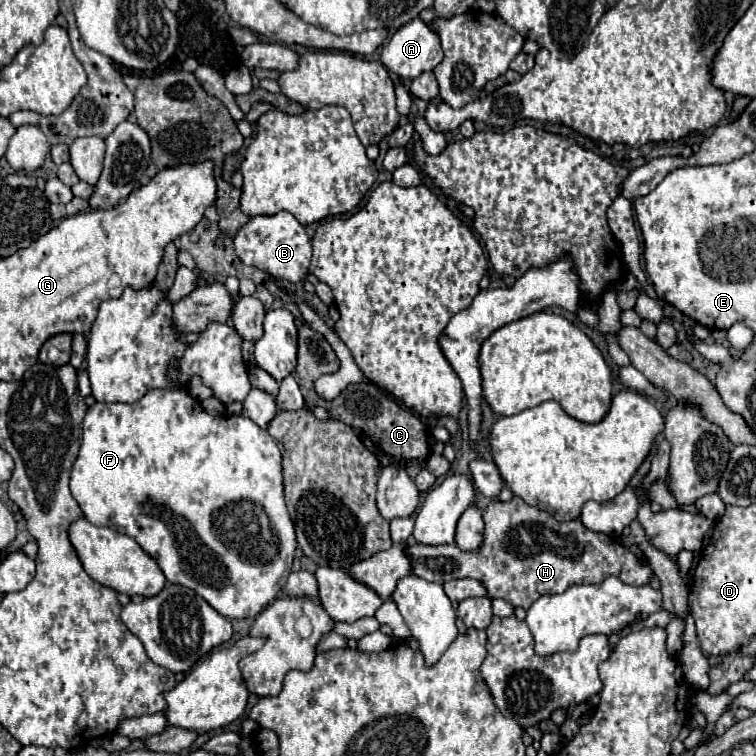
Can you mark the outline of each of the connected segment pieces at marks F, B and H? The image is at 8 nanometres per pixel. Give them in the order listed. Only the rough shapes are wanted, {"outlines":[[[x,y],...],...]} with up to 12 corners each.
{"outlines":[[[188,390],[88,408],[70,490],[256,618],[294,560],[282,452]],[[290,214],[250,218],[238,258],[278,280],[308,274],[312,244]],[[514,496],[484,540],[408,544],[412,574],[474,578],[524,610],[544,594],[654,572],[608,534]]]}

